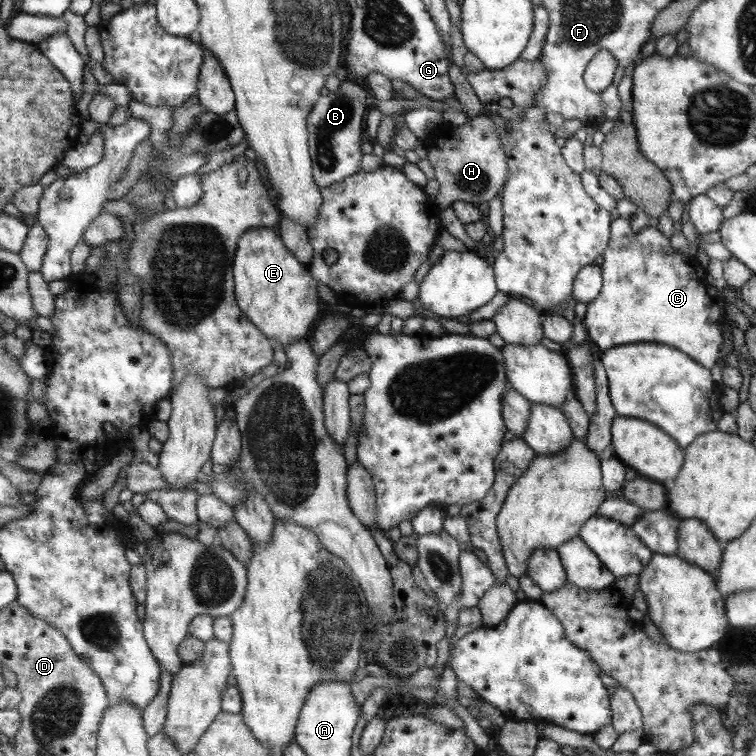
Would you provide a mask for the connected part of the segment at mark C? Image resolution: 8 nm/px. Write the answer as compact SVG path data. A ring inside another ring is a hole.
M616 216L611 221L611 238L609 245L603 250L603 258L598 264L601 274L602 286L599 295L587 303L587 311L582 320L587 342L593 346L595 352L607 350L611 346L633 344L633 342L659 342L665 346L675 346L676 350L683 352L701 363L707 370L719 358L721 348L721 320L723 320L724 304L715 304L717 300L709 298L703 268L699 268L693 259L693 266L681 258L671 246L665 236L661 236L656 227L641 228L637 234L631 232L629 222L625 218Z

